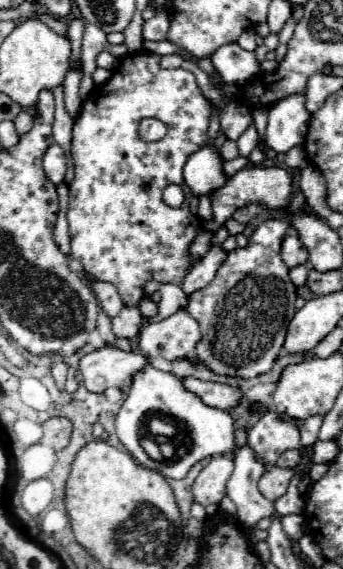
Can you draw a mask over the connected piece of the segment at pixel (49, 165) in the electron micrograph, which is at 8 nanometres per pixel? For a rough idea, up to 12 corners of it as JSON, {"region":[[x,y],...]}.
{"region":[[53,143],[43,155],[43,171],[53,185],[63,183],[65,151]]}

